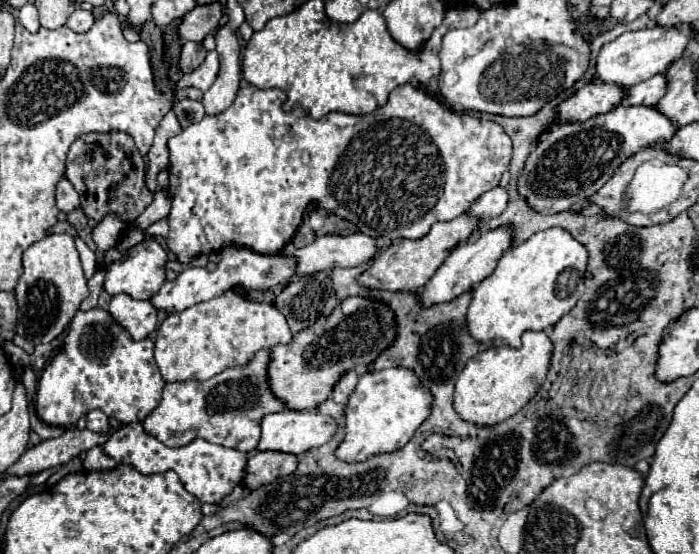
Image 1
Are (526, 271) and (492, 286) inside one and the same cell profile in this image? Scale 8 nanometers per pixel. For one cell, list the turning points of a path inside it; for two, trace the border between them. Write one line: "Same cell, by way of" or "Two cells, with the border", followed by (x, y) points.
Same cell, by way of (510, 286)

